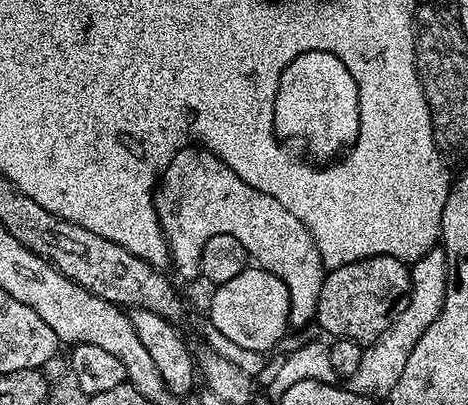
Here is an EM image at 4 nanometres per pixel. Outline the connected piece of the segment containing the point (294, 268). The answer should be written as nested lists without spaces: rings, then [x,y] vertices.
[[[197,145],[181,147],[156,184],[154,208],[170,250],[170,263],[180,278],[197,280],[204,241],[216,237],[216,233],[228,233],[244,245],[257,266],[288,285],[290,327],[296,329],[312,323],[328,270],[322,264],[312,233],[308,233],[308,229],[300,225],[300,217],[288,213],[280,201],[240,181],[220,157]]]

